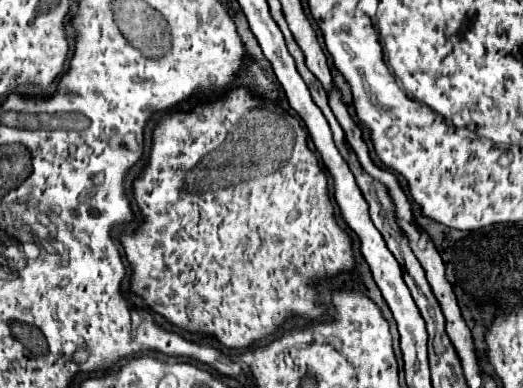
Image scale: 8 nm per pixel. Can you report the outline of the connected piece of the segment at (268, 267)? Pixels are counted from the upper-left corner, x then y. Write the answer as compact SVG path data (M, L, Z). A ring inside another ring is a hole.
M239 86L229 90L221 100L193 108L191 112L171 112L167 114L153 132L153 148L149 164L143 174L133 184L135 200L143 212L143 224L135 234L121 236L125 256L131 264L131 290L139 294L145 304L157 314L165 316L171 324L185 328L189 332L201 332L215 336L227 348L245 348L255 340L261 340L277 330L287 314L301 314L305 318L317 318L325 312L315 300L315 290L311 288L315 278L333 276L353 268L353 252L349 236L339 228L333 216L333 206L327 194L327 176L319 168L315 154L307 148L307 132L301 128L299 120L289 112L281 110L275 102L261 102L249 96L247 88Z

